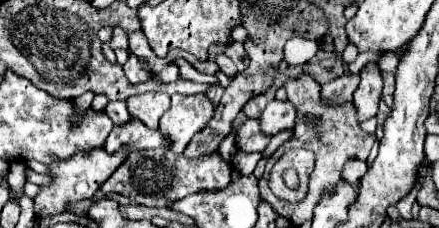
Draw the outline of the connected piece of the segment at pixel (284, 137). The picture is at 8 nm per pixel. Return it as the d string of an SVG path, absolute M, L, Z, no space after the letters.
M284 130L271 138L270 143L267 145L267 148L262 152L262 157L270 157L274 152L279 148L284 142L290 139L292 136L291 130Z

